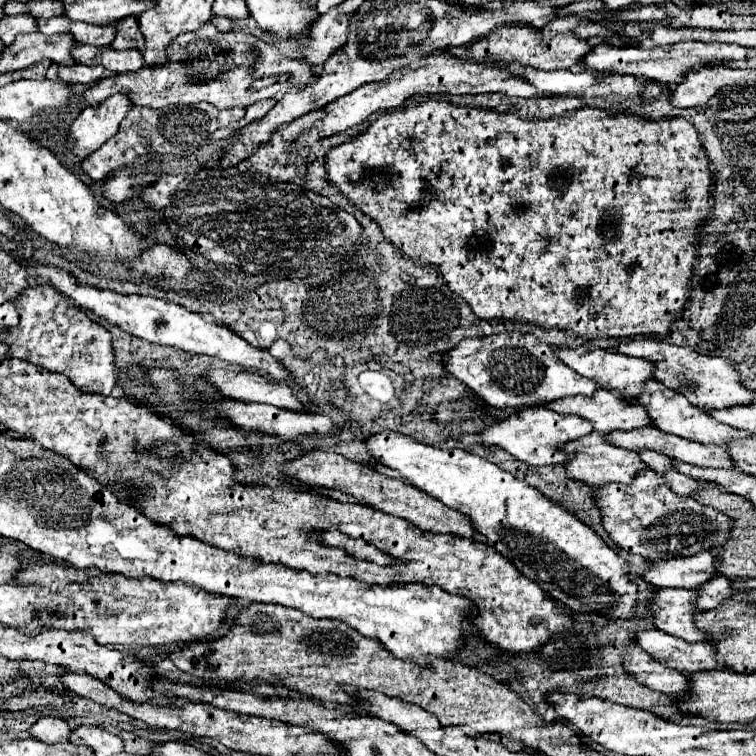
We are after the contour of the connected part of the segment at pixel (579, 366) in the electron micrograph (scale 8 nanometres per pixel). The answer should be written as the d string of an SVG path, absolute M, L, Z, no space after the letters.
M552 347L552 351L570 369L574 369L576 373L580 373L584 377L594 379L602 389L612 391L612 393L630 391L630 395L638 395L638 391L642 391L642 385L646 383L646 379L652 379L652 365L646 363L644 359L630 359L626 355L618 355L618 353L606 351L606 349L586 349L586 347L578 347L578 349Z

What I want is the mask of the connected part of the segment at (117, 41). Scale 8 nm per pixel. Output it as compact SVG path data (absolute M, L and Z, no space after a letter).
M128 17L122 21L116 21L116 37L110 45L112 49L138 49L142 45L142 33L138 31L136 17Z

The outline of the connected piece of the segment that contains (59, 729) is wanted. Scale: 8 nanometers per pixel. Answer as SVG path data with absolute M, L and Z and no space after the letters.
M40 717L28 731L34 739L42 743L62 743L68 741L70 727L64 719L58 717Z

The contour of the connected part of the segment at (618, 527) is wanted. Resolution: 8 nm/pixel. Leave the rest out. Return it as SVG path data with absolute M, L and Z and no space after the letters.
M650 469L638 471L636 479L632 483L628 483L628 485L608 483L608 485L602 485L602 487L594 487L592 497L594 497L596 507L602 513L602 525L606 529L606 533L610 535L610 539L614 541L614 545L624 549L624 551L628 551L628 553L642 555L648 561L696 555L696 553L720 547L728 539L730 521L726 519L726 515L722 515L720 511L716 511L712 507L700 505L694 497L680 497L680 495L672 493L664 485L662 475L658 475L658 473L650 471Z

